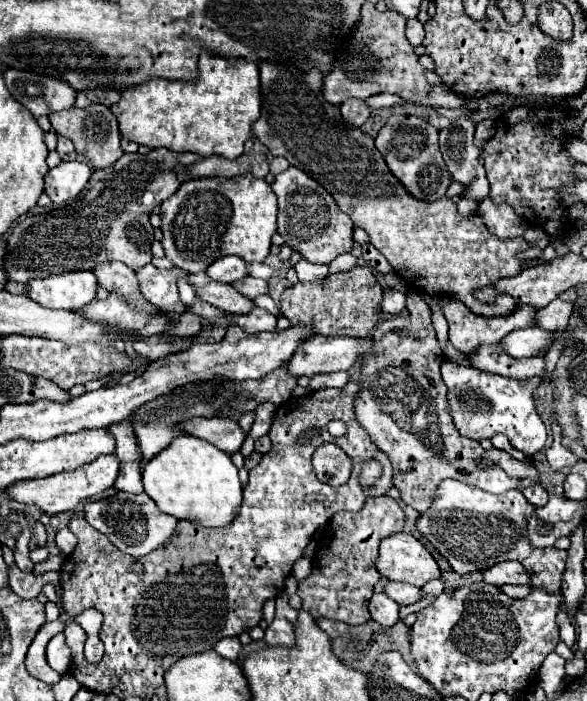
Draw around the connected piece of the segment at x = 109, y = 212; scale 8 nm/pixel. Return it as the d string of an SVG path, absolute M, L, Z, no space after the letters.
M165 147L153 149L151 155L125 153L121 159L117 159L109 177L93 183L91 189L81 199L49 213L25 217L7 239L5 269L9 279L29 281L31 277L45 277L47 273L83 271L103 261L121 261L131 269L139 269L151 263L153 227L149 225L149 213L179 189L179 179L173 171L177 165L179 165L179 153Z

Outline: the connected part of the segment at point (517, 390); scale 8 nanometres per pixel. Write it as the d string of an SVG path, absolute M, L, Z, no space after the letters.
M443 361L441 375L449 389L447 401L453 423L457 431L463 433L463 437L481 441L481 439L491 439L497 433L503 433L509 439L509 443L527 457L543 449L547 433L533 405L533 393L541 385L539 377L509 379L495 373L485 373L479 369L457 365L453 361Z

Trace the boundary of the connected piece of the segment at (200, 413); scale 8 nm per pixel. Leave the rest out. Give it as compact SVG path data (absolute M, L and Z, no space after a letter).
M217 381L187 383L169 391L167 395L159 395L153 401L147 401L141 407L137 407L131 413L131 427L141 451L141 461L153 459L157 453L167 449L167 445L171 445L173 439L177 439L179 435L187 435L183 429L179 429L179 425L183 425L185 421L191 421L195 417L215 417L219 409L215 409L213 403L209 403L209 399L213 399L215 387Z

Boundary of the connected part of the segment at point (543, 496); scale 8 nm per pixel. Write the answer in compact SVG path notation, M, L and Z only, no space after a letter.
M539 483L525 487L525 489L523 489L523 495L525 495L527 501L533 503L535 507L543 507L543 505L547 503L547 491L545 491Z

